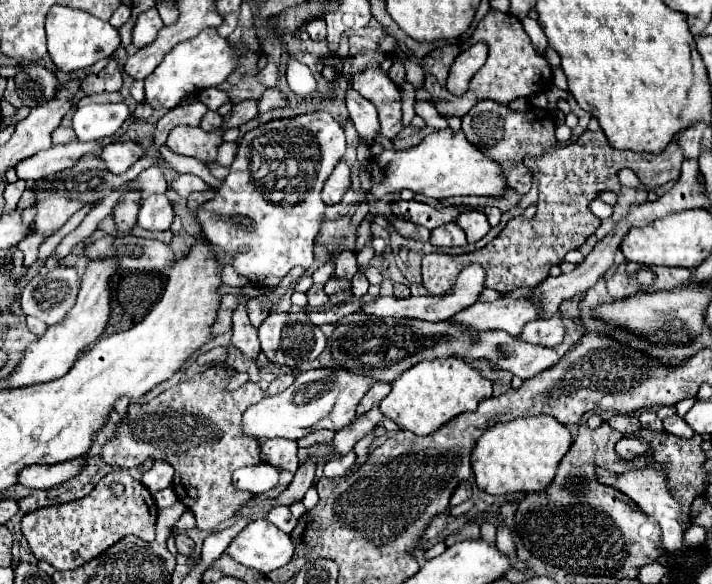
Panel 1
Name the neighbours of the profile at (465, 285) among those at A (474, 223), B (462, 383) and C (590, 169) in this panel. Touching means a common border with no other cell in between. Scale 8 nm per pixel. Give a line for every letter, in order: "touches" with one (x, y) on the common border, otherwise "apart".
A: apart
B: apart
C: touches (458, 275)

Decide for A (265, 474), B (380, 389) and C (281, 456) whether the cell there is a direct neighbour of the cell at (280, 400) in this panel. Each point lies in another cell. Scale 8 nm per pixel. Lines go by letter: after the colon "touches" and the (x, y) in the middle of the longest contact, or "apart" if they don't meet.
A: apart
B: touches (362, 397)
C: touches (279, 438)

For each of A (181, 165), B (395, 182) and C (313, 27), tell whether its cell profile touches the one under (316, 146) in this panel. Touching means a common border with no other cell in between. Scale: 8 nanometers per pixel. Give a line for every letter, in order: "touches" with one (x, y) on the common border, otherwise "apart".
A: touches (202, 179)
B: apart
C: apart

